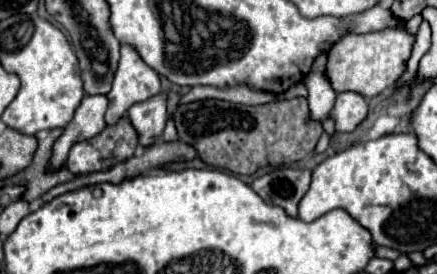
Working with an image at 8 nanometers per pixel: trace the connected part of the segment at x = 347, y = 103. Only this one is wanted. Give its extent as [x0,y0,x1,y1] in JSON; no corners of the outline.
[333,92,367,132]

